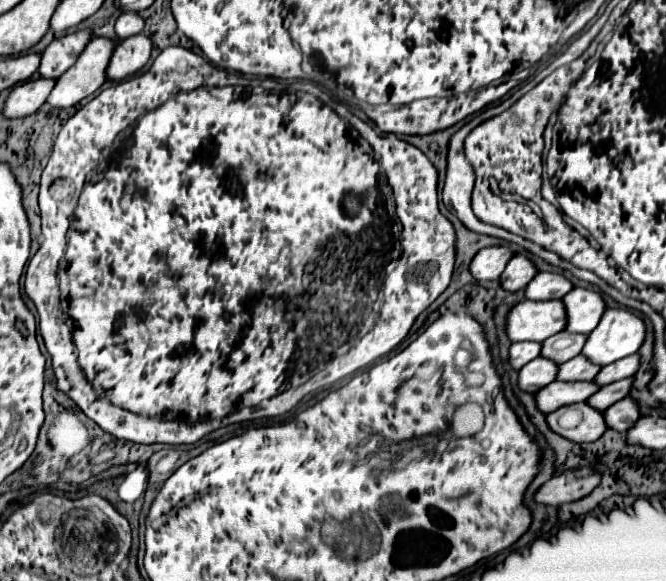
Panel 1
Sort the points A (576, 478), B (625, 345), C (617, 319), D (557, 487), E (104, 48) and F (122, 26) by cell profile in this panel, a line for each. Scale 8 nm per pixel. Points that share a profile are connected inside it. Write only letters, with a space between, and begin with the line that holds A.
A D
B C
E
F

